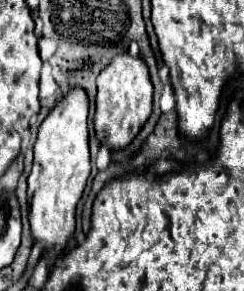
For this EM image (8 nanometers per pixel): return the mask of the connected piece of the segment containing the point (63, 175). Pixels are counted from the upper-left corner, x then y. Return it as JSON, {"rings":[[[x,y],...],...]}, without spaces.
{"rings":[[[73,88],[57,106],[49,112],[39,128],[35,142],[33,170],[27,178],[29,196],[29,224],[33,242],[37,242],[51,264],[67,248],[75,230],[75,206],[85,190],[91,164],[89,164],[89,132],[87,132],[89,104],[81,88]]]}

